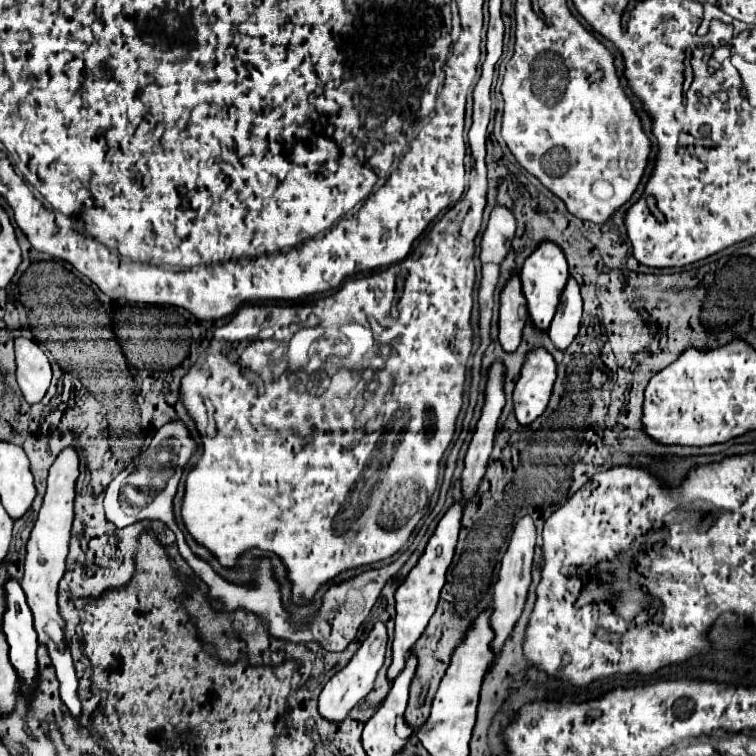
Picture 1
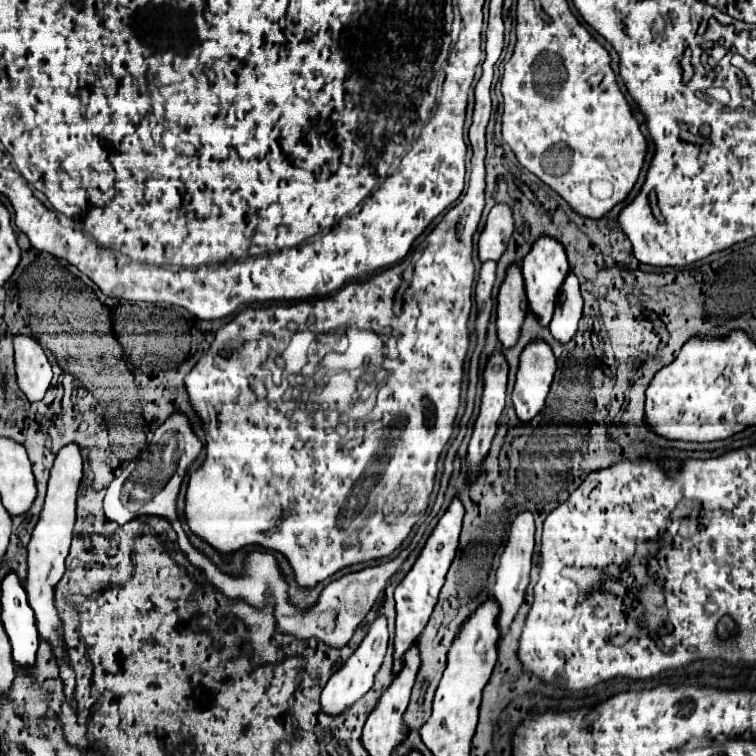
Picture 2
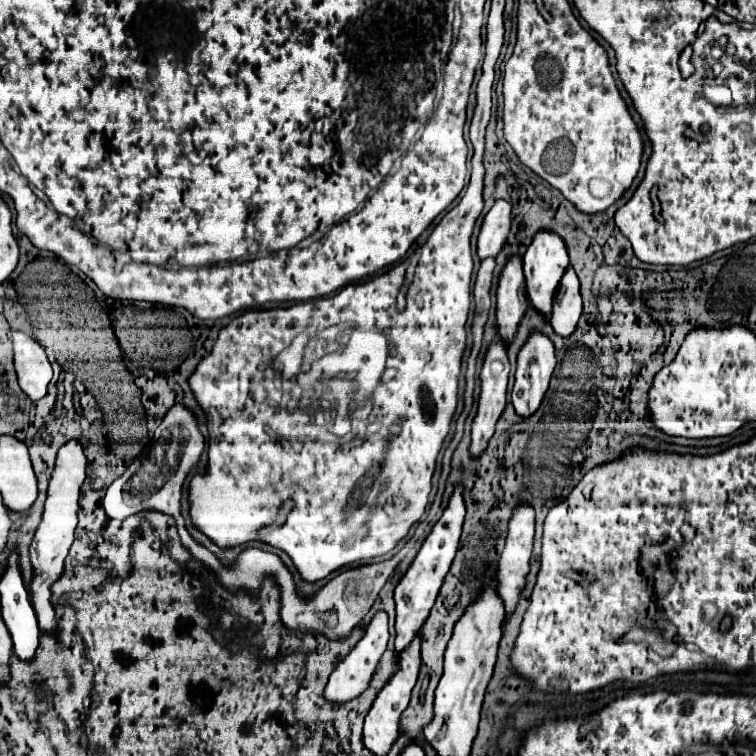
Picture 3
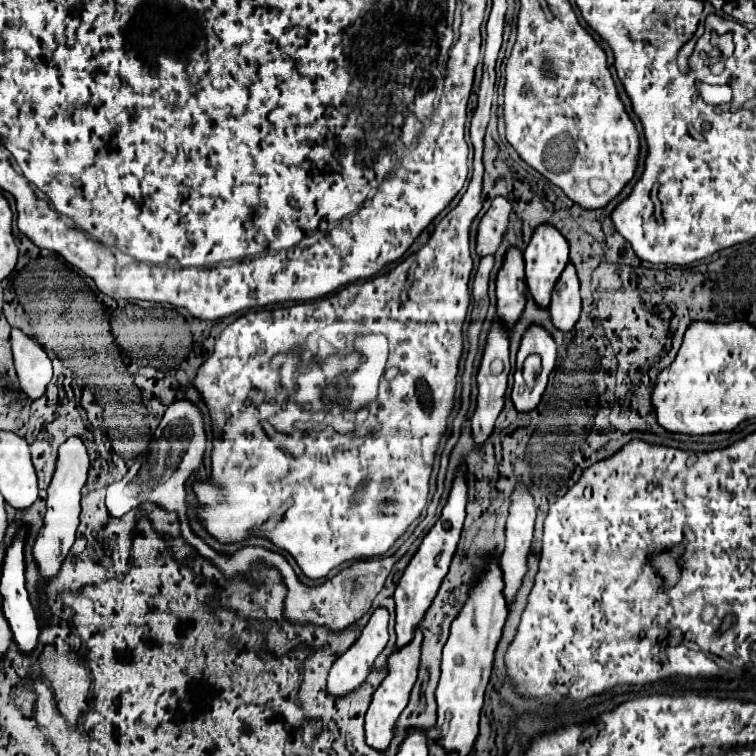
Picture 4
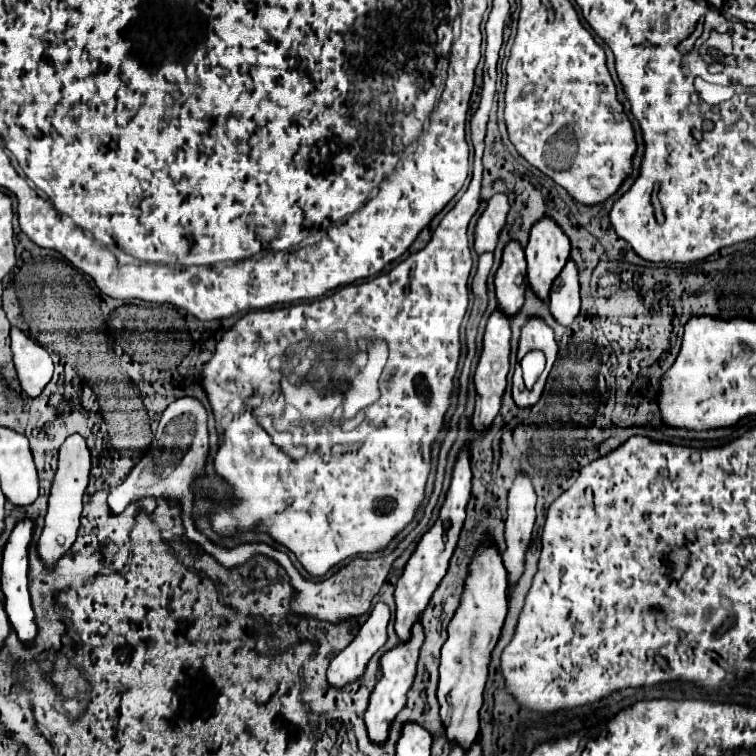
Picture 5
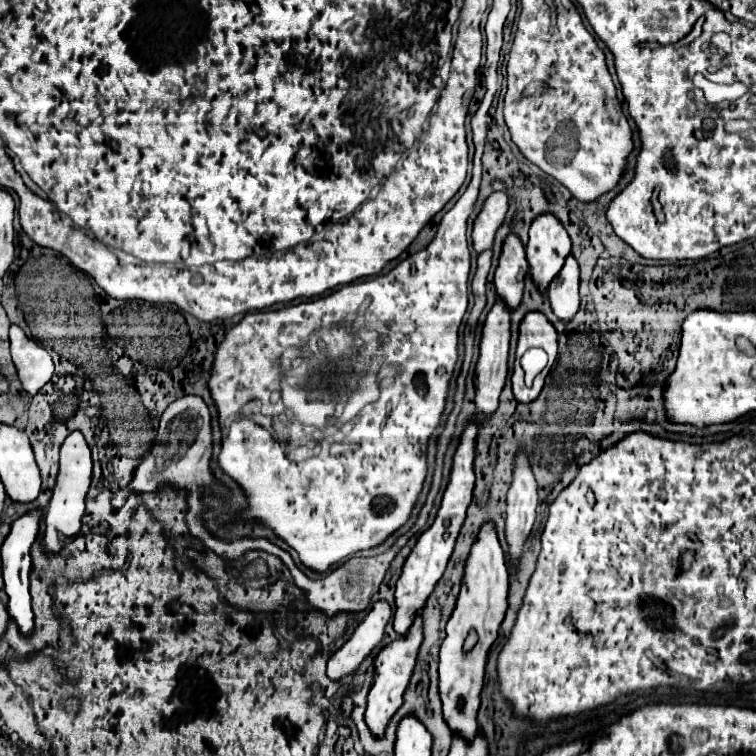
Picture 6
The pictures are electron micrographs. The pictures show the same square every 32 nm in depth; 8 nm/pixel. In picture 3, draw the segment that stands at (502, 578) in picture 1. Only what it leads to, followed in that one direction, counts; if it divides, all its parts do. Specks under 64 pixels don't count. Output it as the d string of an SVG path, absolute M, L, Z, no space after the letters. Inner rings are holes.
M520 504L514 508L512 520L508 524L508 536L506 536L506 548L500 556L500 564L498 564L498 586L496 586L496 594L502 598L504 602L504 624L510 620L510 616L514 614L518 602L520 602L520 594L526 586L526 576L530 572L530 558L532 558L532 544L534 544L534 510L528 504Z

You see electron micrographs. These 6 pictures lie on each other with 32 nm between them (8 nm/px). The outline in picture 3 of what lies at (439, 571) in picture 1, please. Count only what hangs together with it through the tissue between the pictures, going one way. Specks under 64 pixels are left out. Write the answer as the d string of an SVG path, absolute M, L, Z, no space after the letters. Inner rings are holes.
M456 488L448 508L444 510L442 518L436 522L436 526L432 528L432 532L428 534L428 538L424 540L418 556L414 558L412 566L408 568L408 572L404 574L404 578L400 580L400 584L394 590L394 600L396 600L396 654L400 654L404 648L408 648L408 644L414 640L414 636L418 636L422 624L426 622L436 596L440 592L440 586L444 582L444 576L450 570L450 564L454 560L454 554L458 550L458 538L462 532L462 520L464 520L464 500L462 500L462 488Z

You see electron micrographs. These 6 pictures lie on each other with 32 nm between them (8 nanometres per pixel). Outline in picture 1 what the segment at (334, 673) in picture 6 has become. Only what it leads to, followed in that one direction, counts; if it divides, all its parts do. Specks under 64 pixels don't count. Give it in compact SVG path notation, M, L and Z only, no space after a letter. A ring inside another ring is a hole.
M376 624L372 628L372 632L368 634L368 638L362 642L362 646L358 648L358 652L352 656L352 660L348 662L346 668L342 668L338 674L334 674L326 686L322 688L320 692L320 698L318 698L318 712L324 720L328 722L344 722L346 716L350 714L350 710L372 690L374 686L374 678L378 674L378 670L382 668L384 664L384 652L386 652L386 640L388 640L388 634L386 634L386 628L384 624Z

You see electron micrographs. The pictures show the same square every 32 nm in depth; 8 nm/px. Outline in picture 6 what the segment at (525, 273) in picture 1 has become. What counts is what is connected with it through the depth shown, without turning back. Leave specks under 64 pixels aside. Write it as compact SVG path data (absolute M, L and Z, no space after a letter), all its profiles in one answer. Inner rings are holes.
M542 214L532 222L526 260L530 264L530 278L542 294L546 294L548 284L562 270L570 246L564 226L552 214Z

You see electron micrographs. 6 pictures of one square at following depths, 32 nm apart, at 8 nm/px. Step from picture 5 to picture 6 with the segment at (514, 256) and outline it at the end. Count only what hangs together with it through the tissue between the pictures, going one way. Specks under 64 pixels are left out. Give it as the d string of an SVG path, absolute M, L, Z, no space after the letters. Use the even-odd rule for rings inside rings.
M510 234L502 246L500 264L494 276L496 294L508 306L508 310L516 310L522 302L524 280L528 274L528 262L524 256L524 246L518 236Z

